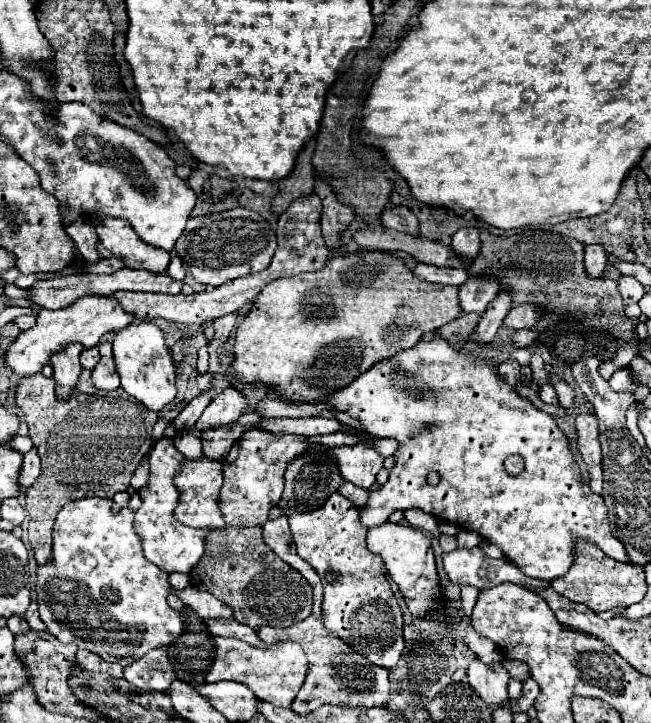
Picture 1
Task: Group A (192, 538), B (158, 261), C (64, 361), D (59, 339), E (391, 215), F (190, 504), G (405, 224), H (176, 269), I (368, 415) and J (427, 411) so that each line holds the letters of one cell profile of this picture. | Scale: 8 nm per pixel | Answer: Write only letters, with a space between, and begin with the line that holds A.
A
B
C
D
E G
F
H
I J

